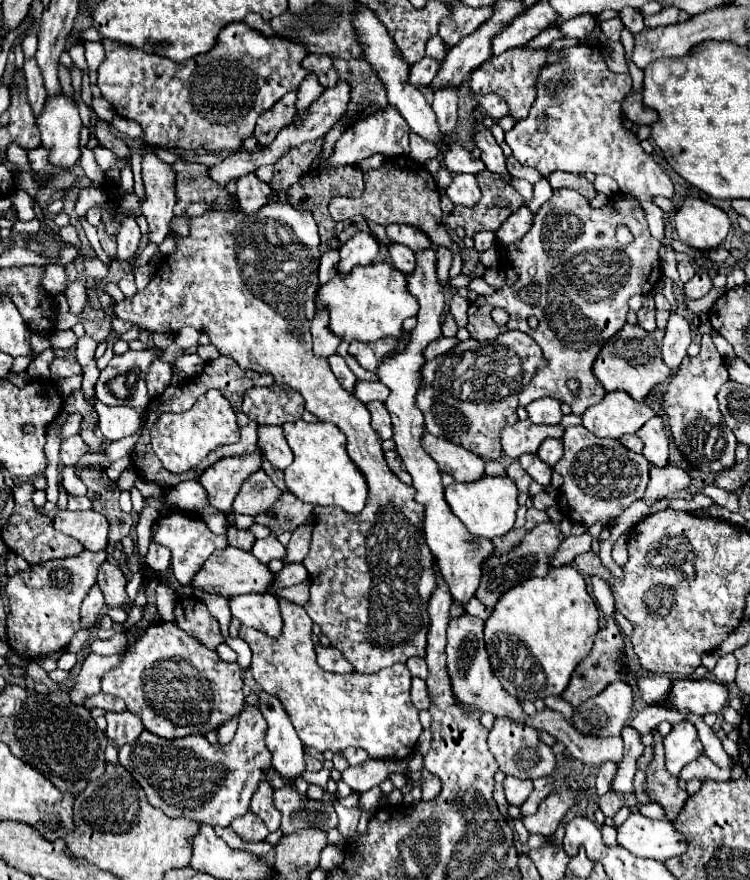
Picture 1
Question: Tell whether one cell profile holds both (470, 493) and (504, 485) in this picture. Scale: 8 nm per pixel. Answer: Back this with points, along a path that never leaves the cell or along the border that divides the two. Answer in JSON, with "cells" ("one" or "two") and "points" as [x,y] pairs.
{"cells":"one","points":[[487,496]]}

